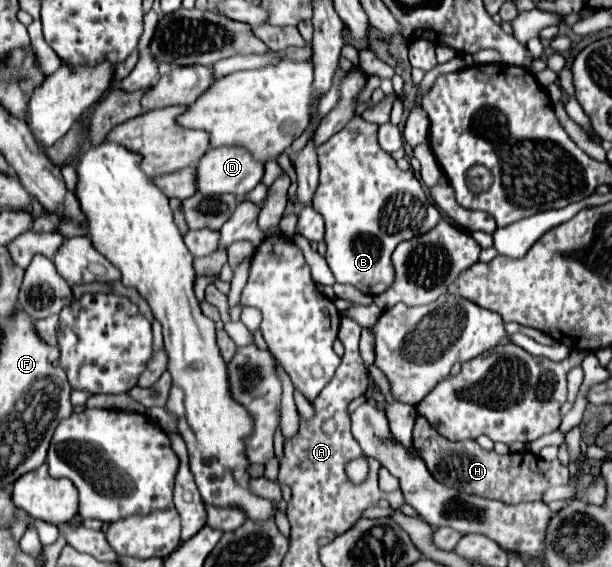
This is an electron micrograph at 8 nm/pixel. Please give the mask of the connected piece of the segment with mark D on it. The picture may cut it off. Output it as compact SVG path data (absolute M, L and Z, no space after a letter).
M218 147L218 149L210 149L200 159L198 173L200 173L200 193L204 195L232 193L236 197L242 197L262 181L264 163L254 159L252 153L244 147Z

